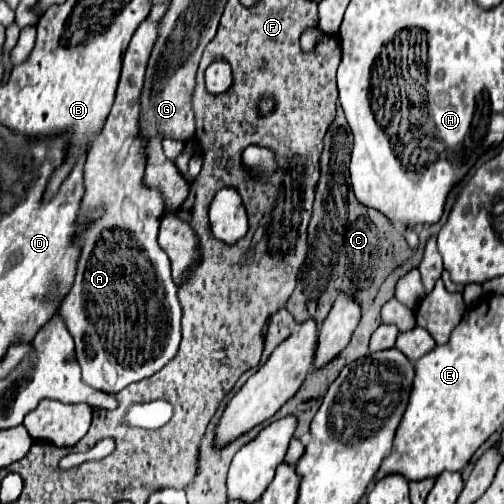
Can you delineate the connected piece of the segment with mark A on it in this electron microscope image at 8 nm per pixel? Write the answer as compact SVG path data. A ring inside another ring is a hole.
M144 21L126 49L112 111L86 157L86 193L80 203L82 211L78 215L78 223L82 227L80 257L74 283L62 297L62 303L56 311L76 341L76 357L82 367L84 383L104 393L118 393L126 385L150 377L150 373L156 373L162 369L162 365L166 365L166 361L170 361L170 357L174 357L182 339L182 309L176 297L176 283L186 279L186 273L198 259L198 253L194 253L198 239L194 237L190 225L178 221L174 213L166 213L162 217L164 203L160 193L142 185L146 155L138 137L138 113L146 61L154 41L156 23ZM124 149L126 157L116 167L114 159ZM126 199L138 207L138 217L144 225L142 233L138 235L132 233L122 219L122 203ZM96 209L102 209L104 213L94 221L90 219L90 213Z

